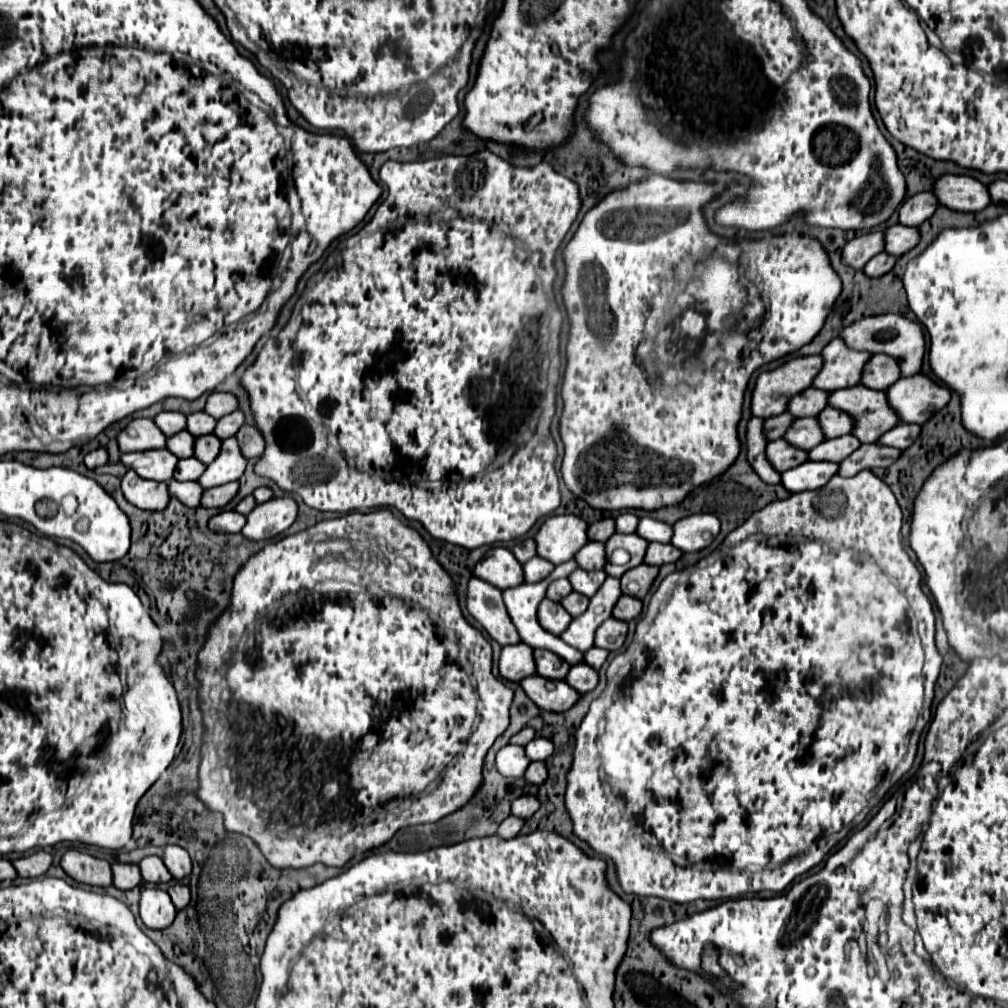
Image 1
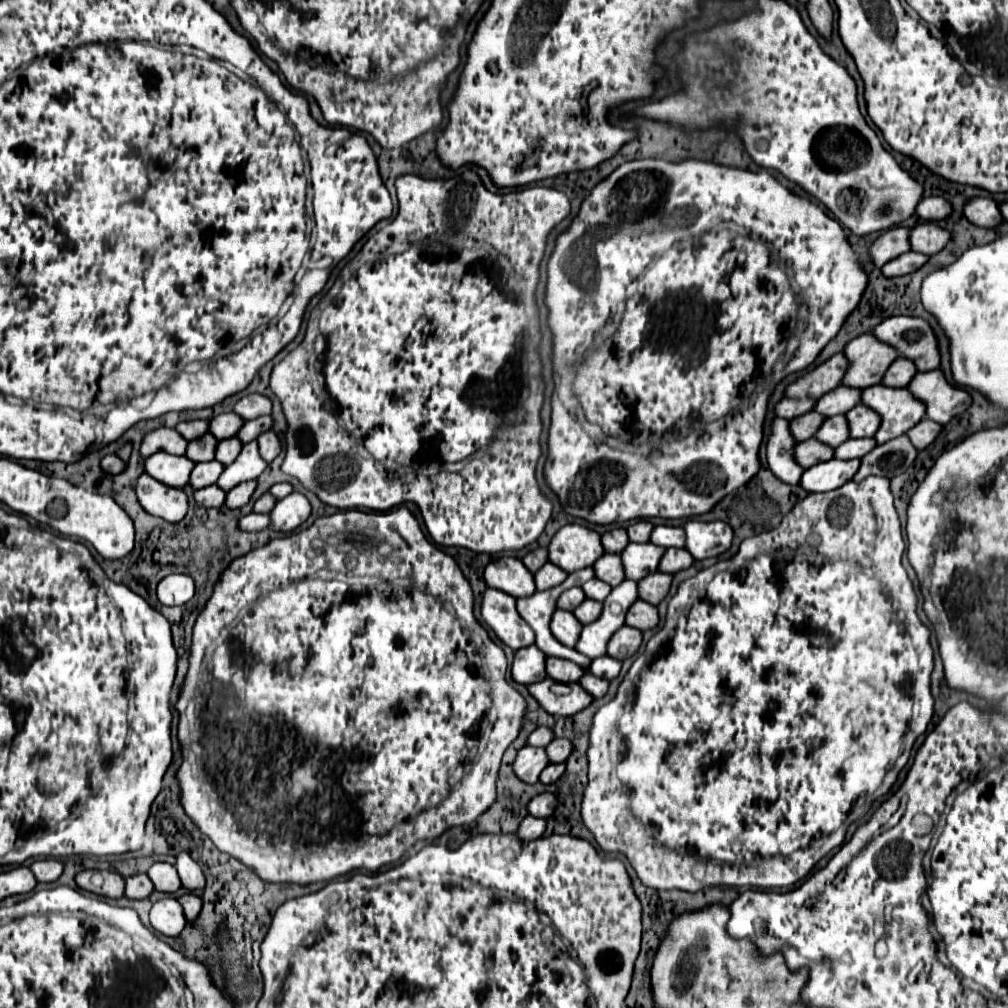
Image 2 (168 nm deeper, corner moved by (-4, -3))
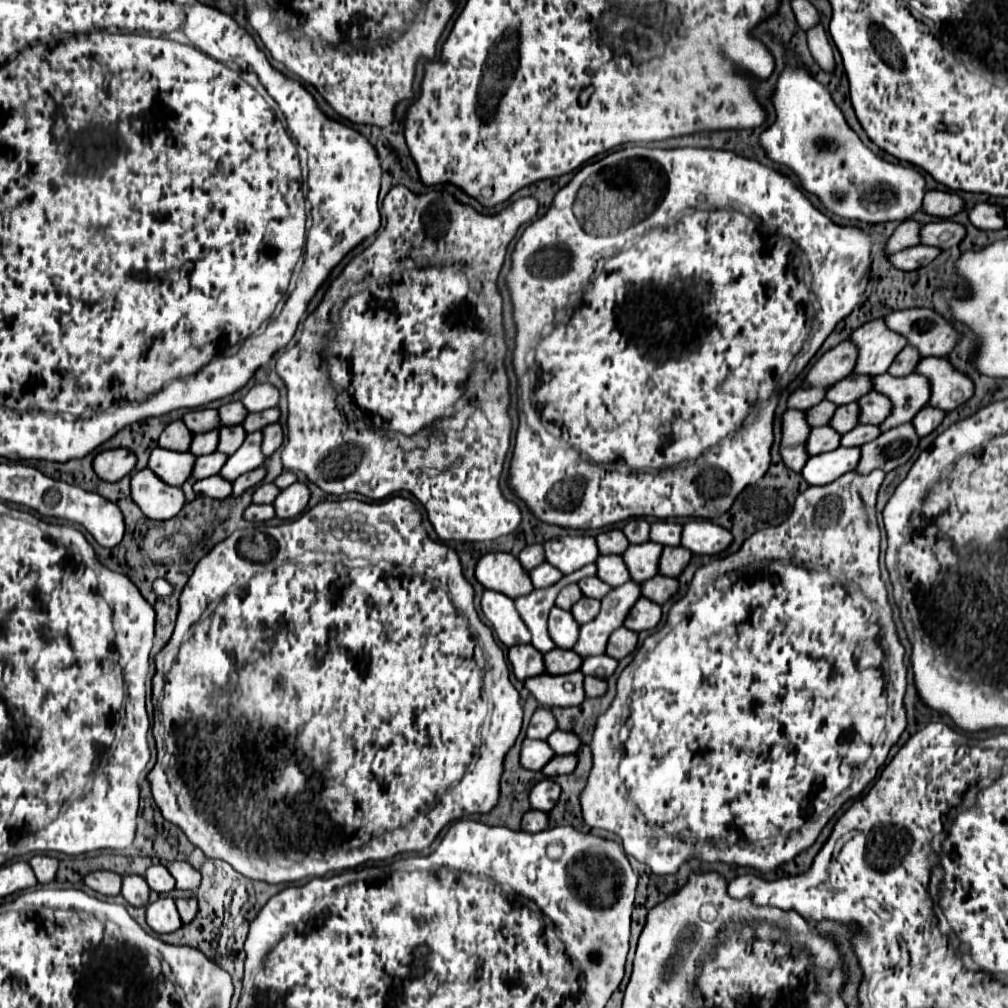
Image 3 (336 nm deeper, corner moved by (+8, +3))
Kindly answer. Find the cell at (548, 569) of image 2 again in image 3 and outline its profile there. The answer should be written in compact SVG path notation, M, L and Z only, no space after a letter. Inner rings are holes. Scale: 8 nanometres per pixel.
M542 563L530 571L530 579L536 589L546 589L546 587L558 583L558 579L562 579L562 573L556 567L552 567L550 563Z

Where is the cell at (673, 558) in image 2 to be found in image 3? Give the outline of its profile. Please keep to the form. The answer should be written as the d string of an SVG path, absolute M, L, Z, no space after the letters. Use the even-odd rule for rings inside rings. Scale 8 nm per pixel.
M664 547L660 557L660 575L678 577L686 569L690 559L692 559L692 553L686 551L684 547Z

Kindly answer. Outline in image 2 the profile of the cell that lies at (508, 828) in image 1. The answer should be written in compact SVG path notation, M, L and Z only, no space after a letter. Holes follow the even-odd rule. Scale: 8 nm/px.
M528 815L528 817L522 819L516 835L518 835L520 839L530 841L530 839L538 839L538 837L544 833L544 829L546 829L546 821L544 821L544 819L538 819L538 817Z

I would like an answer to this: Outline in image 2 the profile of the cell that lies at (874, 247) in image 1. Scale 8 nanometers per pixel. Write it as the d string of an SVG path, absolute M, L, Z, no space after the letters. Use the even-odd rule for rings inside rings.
M892 227L884 235L880 235L868 249L872 263L876 267L882 267L886 261L910 251L908 231L908 227Z

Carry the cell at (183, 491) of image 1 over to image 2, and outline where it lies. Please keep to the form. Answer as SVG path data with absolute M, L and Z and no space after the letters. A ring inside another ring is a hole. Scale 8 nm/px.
M210 485L210 487L202 487L194 491L194 501L204 507L222 507L224 497L226 493L218 485Z

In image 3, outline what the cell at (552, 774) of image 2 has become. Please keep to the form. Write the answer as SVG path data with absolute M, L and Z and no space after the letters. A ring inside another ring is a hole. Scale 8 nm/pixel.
M556 755L544 769L542 773L546 777L558 777L558 775L568 775L570 771L574 771L574 767L578 765L576 755Z

